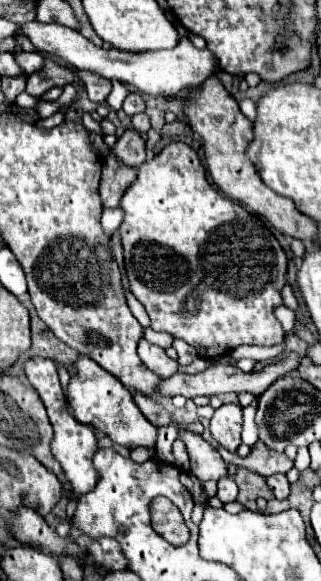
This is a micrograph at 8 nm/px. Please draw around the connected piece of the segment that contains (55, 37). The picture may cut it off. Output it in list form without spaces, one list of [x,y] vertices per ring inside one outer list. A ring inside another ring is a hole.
[[[29,22],[23,24],[19,34],[27,36],[31,44],[43,52],[57,56],[69,64],[73,64],[77,70],[85,70],[91,74],[99,74],[107,80],[119,80],[125,86],[137,88],[143,94],[149,96],[177,96],[183,88],[201,84],[209,74],[217,72],[217,60],[209,50],[197,50],[187,36],[179,40],[175,48],[169,50],[147,50],[147,52],[127,52],[119,48],[99,48],[93,42],[89,42],[85,36],[81,36],[77,30],[71,30],[61,24],[41,24],[41,22]]]

